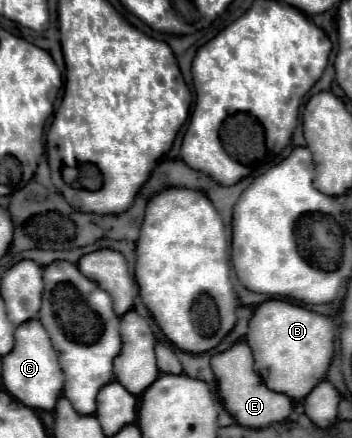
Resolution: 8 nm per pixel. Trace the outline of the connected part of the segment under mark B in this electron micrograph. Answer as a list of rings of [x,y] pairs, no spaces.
[[[269,299],[255,307],[245,339],[253,351],[255,371],[263,377],[265,385],[299,401],[325,377],[333,357],[333,337],[335,325],[329,317],[289,301]]]

